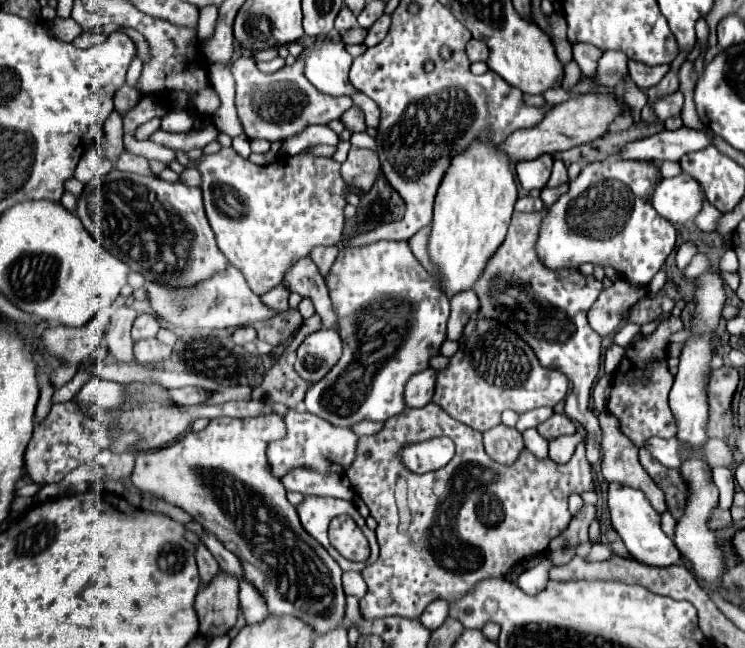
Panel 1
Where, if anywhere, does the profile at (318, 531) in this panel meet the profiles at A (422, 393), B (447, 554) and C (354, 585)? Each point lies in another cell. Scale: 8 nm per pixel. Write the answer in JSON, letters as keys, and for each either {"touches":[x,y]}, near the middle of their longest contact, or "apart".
{"A":"apart","B":{"touches":[378,554]},"C":{"touches":[352,570]}}

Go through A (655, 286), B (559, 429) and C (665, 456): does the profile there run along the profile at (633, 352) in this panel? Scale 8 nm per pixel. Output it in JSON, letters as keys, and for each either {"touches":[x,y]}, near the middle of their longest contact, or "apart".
{"A":"apart","B":"apart","C":{"touches":[659,437]}}

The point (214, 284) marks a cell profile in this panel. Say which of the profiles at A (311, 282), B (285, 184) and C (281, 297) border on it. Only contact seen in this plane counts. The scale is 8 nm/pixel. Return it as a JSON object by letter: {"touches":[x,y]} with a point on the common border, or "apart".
{"A":"apart","B":{"touches":[245,279]},"C":{"touches":[269,306]}}

